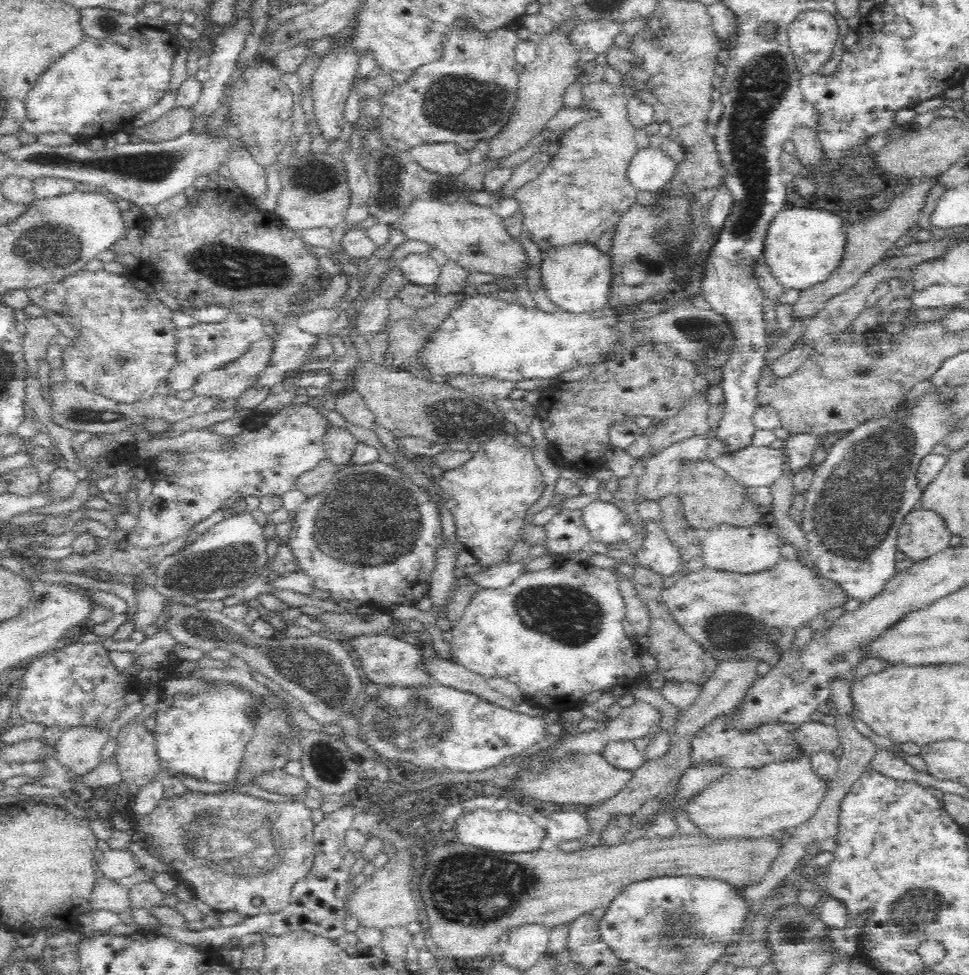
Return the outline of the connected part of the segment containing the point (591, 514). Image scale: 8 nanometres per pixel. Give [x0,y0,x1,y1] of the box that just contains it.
[583,500,632,545]

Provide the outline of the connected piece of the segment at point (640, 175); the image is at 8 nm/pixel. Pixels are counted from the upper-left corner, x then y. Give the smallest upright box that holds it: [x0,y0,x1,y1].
[627,147,676,192]

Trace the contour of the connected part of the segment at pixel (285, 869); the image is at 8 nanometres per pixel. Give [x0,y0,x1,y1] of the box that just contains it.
[137,790,317,917]

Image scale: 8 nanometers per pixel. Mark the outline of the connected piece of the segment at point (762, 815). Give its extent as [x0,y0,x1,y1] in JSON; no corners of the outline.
[687,756,831,839]

